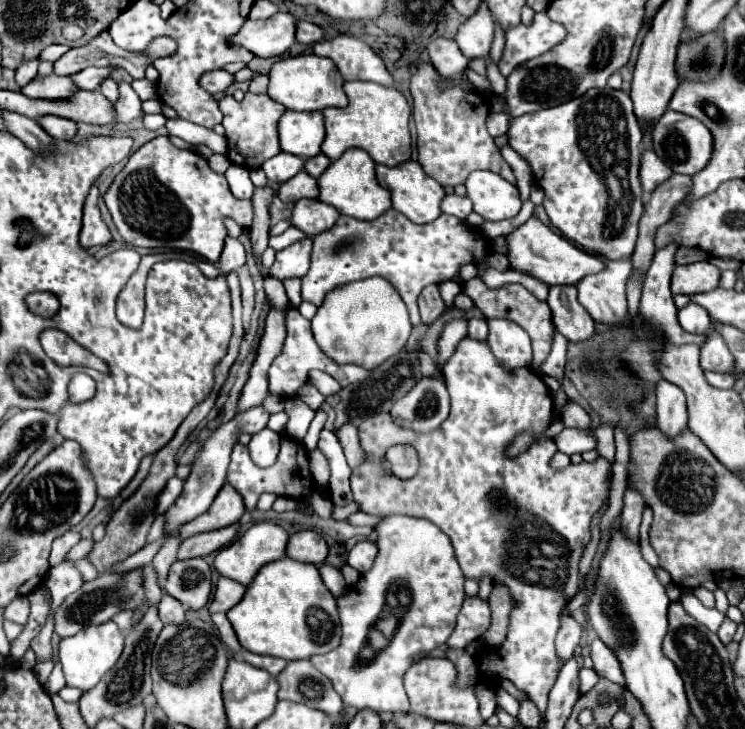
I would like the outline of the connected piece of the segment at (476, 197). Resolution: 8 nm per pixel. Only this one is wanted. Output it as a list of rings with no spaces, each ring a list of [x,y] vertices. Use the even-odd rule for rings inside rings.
[[[474,171],[466,181],[474,211],[486,221],[504,221],[518,215],[522,201],[518,189],[490,171]]]

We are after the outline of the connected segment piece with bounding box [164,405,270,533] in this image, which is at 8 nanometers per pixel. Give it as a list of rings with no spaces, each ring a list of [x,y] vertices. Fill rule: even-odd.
[[[260,405],[260,407],[252,407],[248,411],[242,411],[238,415],[234,415],[230,421],[222,423],[208,439],[206,443],[200,447],[194,463],[192,463],[192,471],[190,471],[190,477],[184,481],[184,491],[178,495],[178,499],[168,507],[168,511],[164,513],[166,517],[166,523],[164,523],[164,531],[174,531],[178,527],[182,527],[184,523],[196,519],[198,515],[202,515],[204,511],[208,511],[208,507],[212,505],[214,497],[218,495],[218,491],[222,489],[222,485],[226,483],[226,469],[228,469],[228,463],[230,463],[230,449],[234,445],[234,441],[238,439],[238,435],[242,431],[246,433],[258,433],[266,427],[268,423],[268,417],[270,413]]]

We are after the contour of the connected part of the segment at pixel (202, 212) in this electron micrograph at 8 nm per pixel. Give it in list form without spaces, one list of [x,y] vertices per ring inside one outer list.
[[[156,137],[146,145],[142,145],[136,153],[132,153],[126,167],[114,177],[112,185],[106,189],[104,201],[108,211],[112,213],[112,219],[122,239],[128,245],[146,249],[168,247],[168,249],[192,251],[206,257],[212,263],[218,261],[224,247],[224,239],[228,237],[224,219],[226,217],[234,219],[242,229],[248,229],[254,219],[254,207],[250,199],[236,199],[224,175],[214,173],[202,155],[174,147],[168,137]]]

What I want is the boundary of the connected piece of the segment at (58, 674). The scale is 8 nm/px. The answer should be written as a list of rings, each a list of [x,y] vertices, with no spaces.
[[[54,661],[54,671],[52,671],[52,675],[50,675],[50,679],[48,679],[48,683],[46,683],[44,687],[46,687],[46,691],[48,691],[50,695],[54,695],[54,693],[58,693],[64,685],[66,685],[66,683],[64,683],[64,675],[62,675],[62,665],[60,665],[60,661]]]

